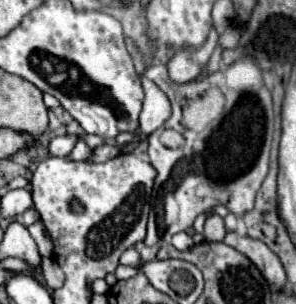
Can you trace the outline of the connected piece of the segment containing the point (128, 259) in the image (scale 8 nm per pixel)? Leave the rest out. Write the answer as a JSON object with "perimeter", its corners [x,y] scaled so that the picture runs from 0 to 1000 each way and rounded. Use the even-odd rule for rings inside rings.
{"perimeter":[[[436,816],[436,822],[422,822],[409,836],[402,862],[422,868],[422,875],[476,875],[476,842],[470,842],[470,829],[456,816]]]}

